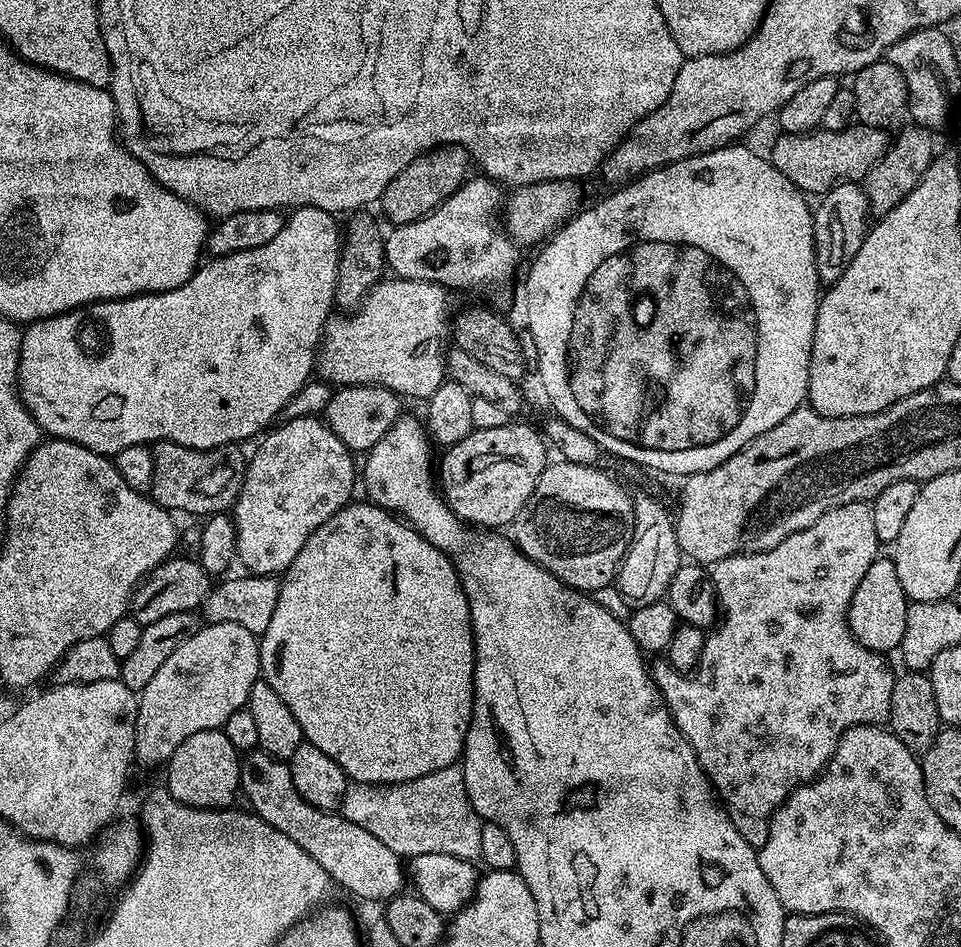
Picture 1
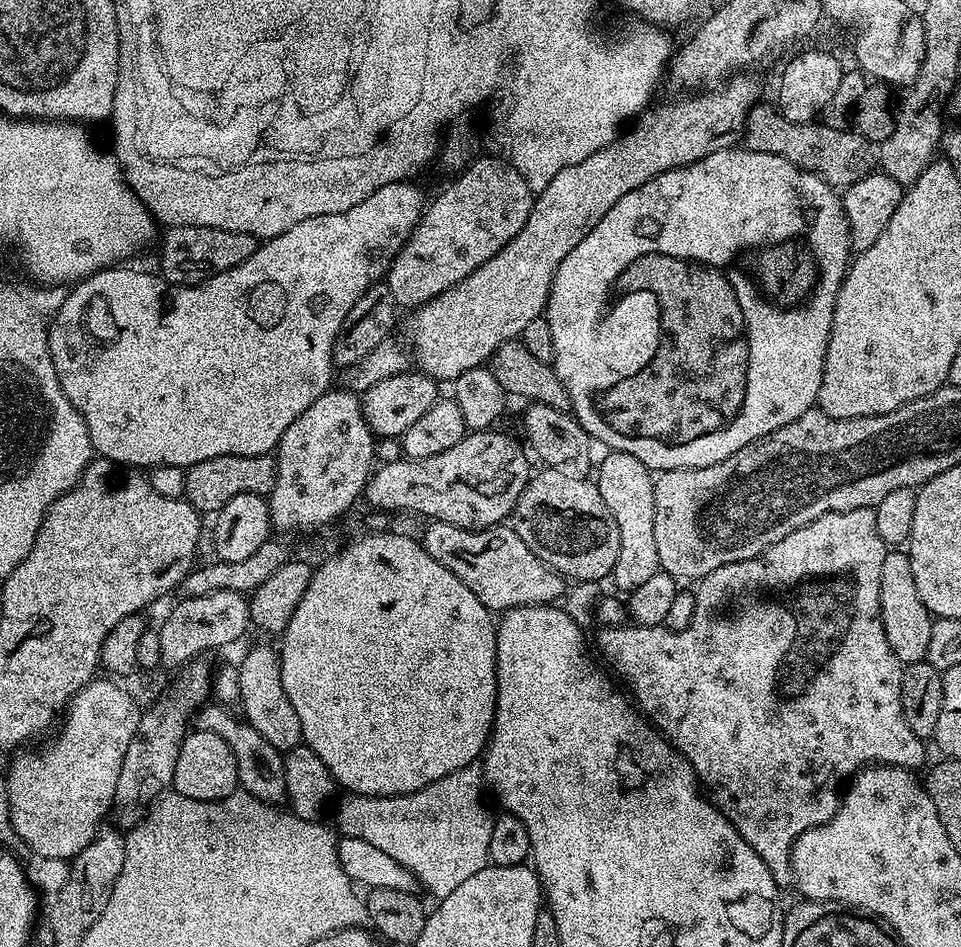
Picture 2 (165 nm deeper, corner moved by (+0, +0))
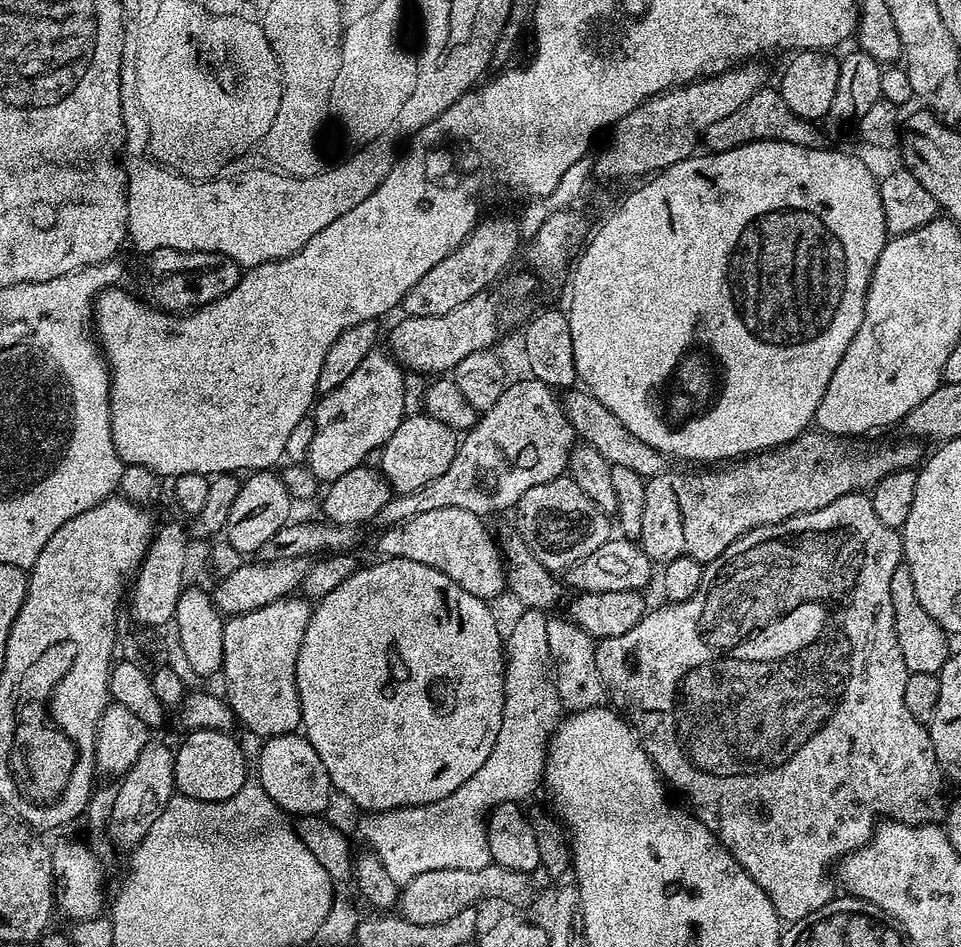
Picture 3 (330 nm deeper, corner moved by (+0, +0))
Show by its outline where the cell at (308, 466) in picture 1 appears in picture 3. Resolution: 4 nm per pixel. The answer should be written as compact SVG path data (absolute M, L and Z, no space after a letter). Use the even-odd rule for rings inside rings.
M377 350L366 354L358 370L342 382L333 392L325 392L317 399L314 405L314 415L311 417L312 424L316 429L312 432L312 441L308 444L308 458L306 464L320 482L331 482L342 478L346 470L354 470L365 463L368 455L383 448L384 444L398 430L398 426L406 415L404 409L404 376L405 369L396 362L396 357L388 350Z

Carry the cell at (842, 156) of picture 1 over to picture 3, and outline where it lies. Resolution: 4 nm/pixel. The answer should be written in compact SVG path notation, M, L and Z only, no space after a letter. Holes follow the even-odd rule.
M765 86L750 97L734 114L729 114L719 122L714 122L710 130L706 130L702 137L702 144L708 152L725 152L734 150L743 144L749 144L755 140L773 140L774 142L790 142L794 146L806 146L807 148L819 148L825 143L826 136L820 132L815 123L804 120L780 97L779 91L775 87Z

